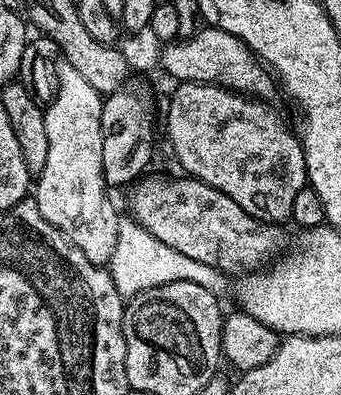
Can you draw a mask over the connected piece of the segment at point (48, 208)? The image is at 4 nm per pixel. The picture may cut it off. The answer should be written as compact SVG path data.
M67 63L59 64L58 90L53 101L44 109L44 128L48 130L48 163L44 163L44 171L37 174L36 188L32 193L33 200L40 207L40 215L44 215L44 219L48 219L48 223L57 227L69 241L76 243L76 247L80 247L80 251L84 251L92 263L100 266L105 266L112 251L116 251L116 231L120 220L120 214L114 210L106 194L108 186L104 179L104 135L100 127L103 100L103 94L93 89L81 77L80 71L76 71L76 67Z

